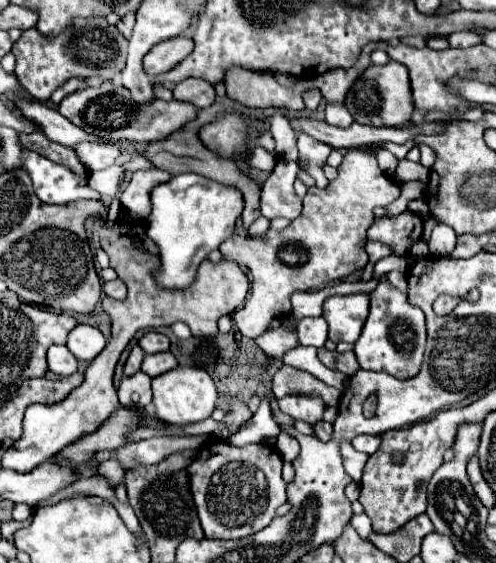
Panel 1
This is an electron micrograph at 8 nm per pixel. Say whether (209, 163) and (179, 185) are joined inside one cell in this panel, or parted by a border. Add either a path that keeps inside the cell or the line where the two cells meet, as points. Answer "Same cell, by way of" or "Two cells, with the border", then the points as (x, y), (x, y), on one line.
Two cells, with the border (173, 175), (194, 173), (226, 186), (234, 186), (243, 196), (244, 207), (241, 217)

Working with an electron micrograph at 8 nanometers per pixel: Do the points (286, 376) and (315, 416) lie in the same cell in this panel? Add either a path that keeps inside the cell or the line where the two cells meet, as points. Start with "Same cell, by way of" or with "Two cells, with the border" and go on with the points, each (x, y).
Two cells, with the border (278, 401), (280, 398), (283, 398), (284, 396), (290, 394), (298, 393), (303, 395), (318, 395), (324, 399), (324, 402), (327, 404), (327, 407)

